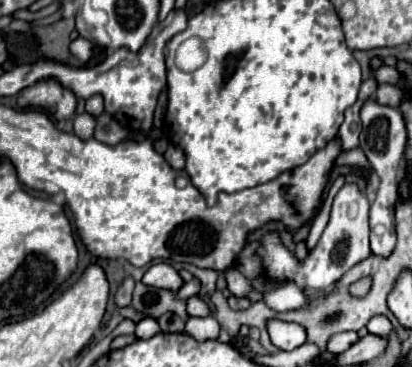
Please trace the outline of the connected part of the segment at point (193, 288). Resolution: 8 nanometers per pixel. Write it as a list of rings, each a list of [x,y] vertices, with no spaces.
[[[193,278],[188,283],[185,283],[177,292],[177,299],[186,300],[189,297],[198,294],[200,291],[200,282]]]

